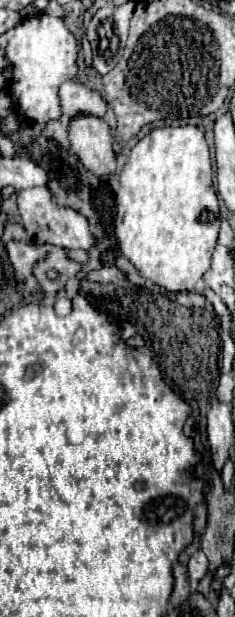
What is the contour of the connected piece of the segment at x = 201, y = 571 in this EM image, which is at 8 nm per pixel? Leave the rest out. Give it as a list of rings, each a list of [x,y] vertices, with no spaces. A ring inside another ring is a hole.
[[[197,551],[191,559],[189,559],[189,579],[191,579],[191,587],[195,589],[197,583],[201,581],[201,577],[207,573],[207,557],[203,555],[203,551]]]

